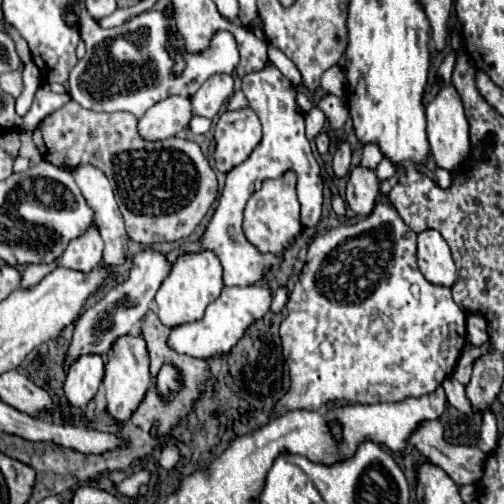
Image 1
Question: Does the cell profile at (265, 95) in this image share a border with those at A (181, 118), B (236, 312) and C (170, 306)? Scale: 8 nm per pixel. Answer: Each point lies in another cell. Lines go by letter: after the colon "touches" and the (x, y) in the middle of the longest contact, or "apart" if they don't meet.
A: apart
B: touches (242, 286)
C: touches (220, 263)

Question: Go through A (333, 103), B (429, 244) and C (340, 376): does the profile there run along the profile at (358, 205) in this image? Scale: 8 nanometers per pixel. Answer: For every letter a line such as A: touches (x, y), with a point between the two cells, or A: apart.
A: apart
B: apart
C: touches (372, 210)

